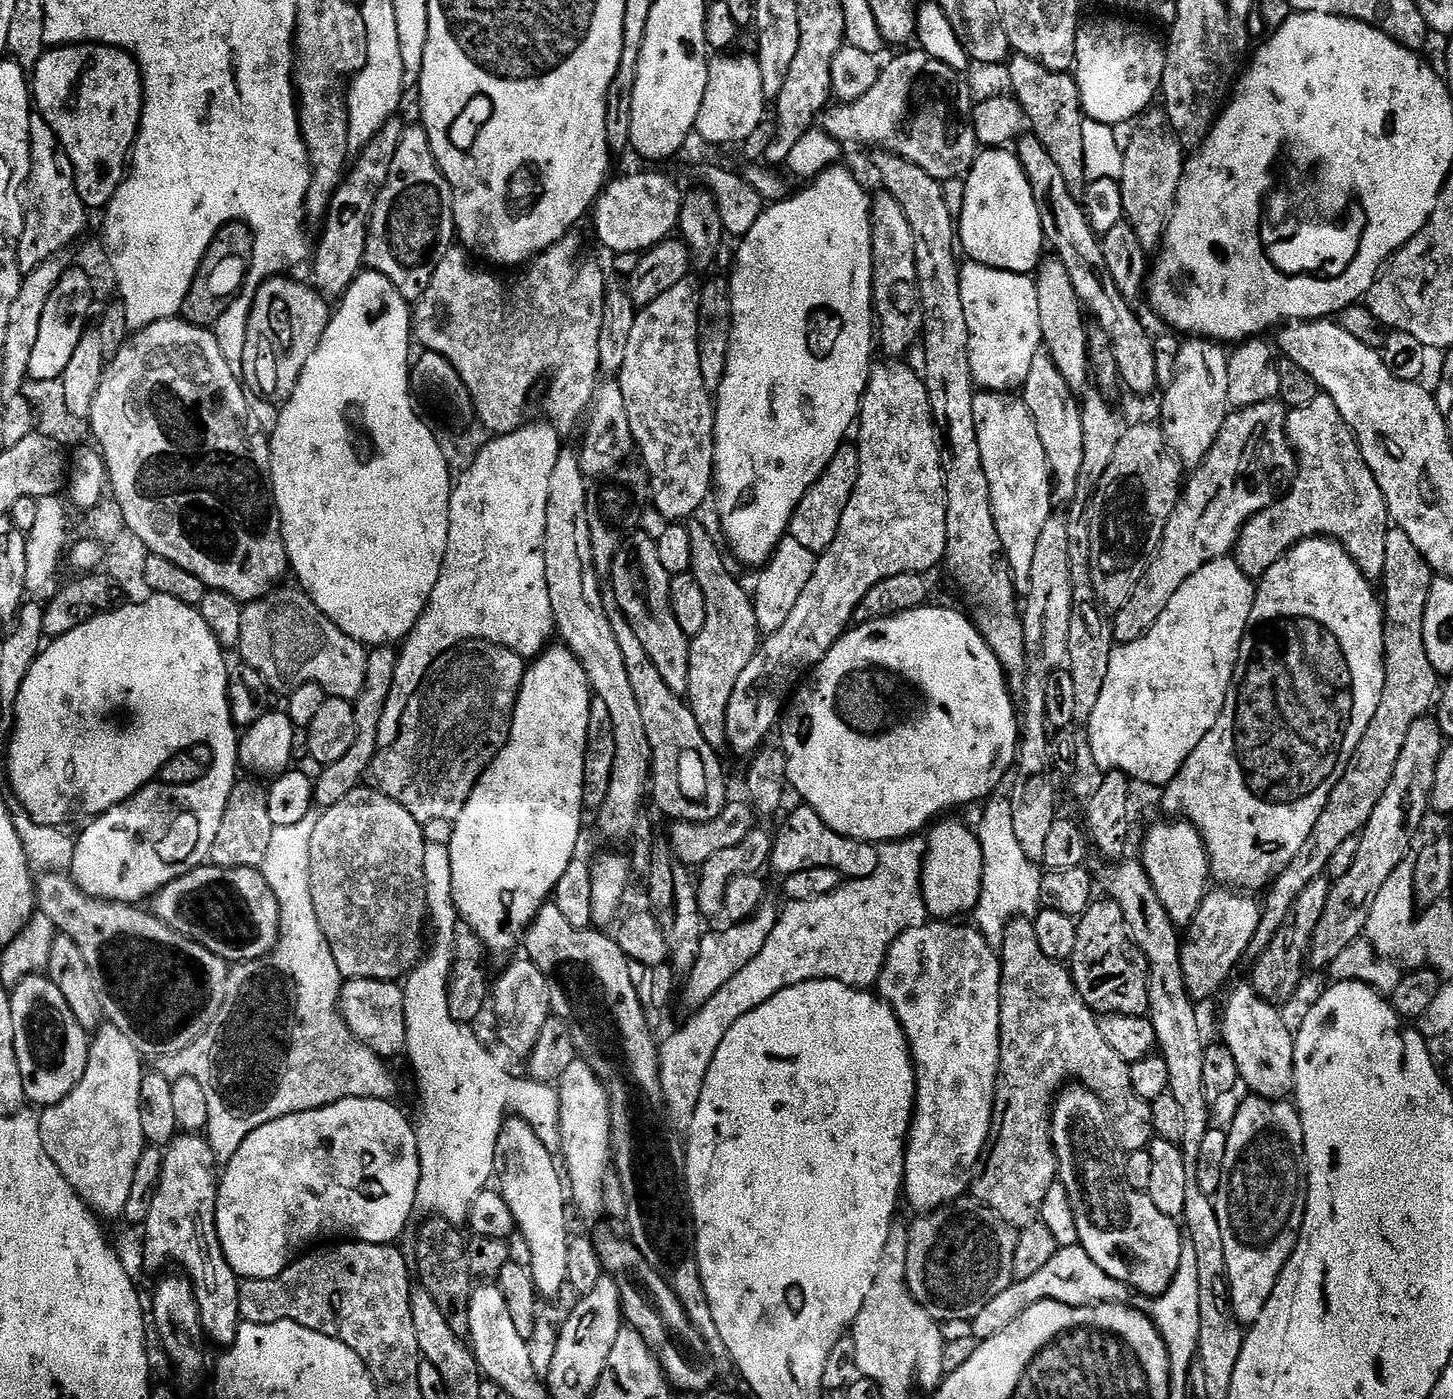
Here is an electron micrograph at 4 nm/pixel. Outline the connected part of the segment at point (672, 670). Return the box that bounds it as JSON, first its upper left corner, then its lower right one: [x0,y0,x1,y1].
[610,530,690,696]

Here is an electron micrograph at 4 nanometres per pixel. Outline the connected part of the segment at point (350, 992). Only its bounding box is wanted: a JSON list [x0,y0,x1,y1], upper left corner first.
[340,980,406,1058]

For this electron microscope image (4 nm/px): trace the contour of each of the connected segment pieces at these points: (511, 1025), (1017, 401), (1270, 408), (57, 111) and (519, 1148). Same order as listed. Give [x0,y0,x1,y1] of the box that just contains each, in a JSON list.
[[490,960,553,1056],[974,391,1054,594],[1111,402,1298,644],[30,44,144,210],[494,1114,570,1297]]

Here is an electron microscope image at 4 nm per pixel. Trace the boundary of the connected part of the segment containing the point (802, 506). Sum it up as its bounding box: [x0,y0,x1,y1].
[791,446,860,554]

